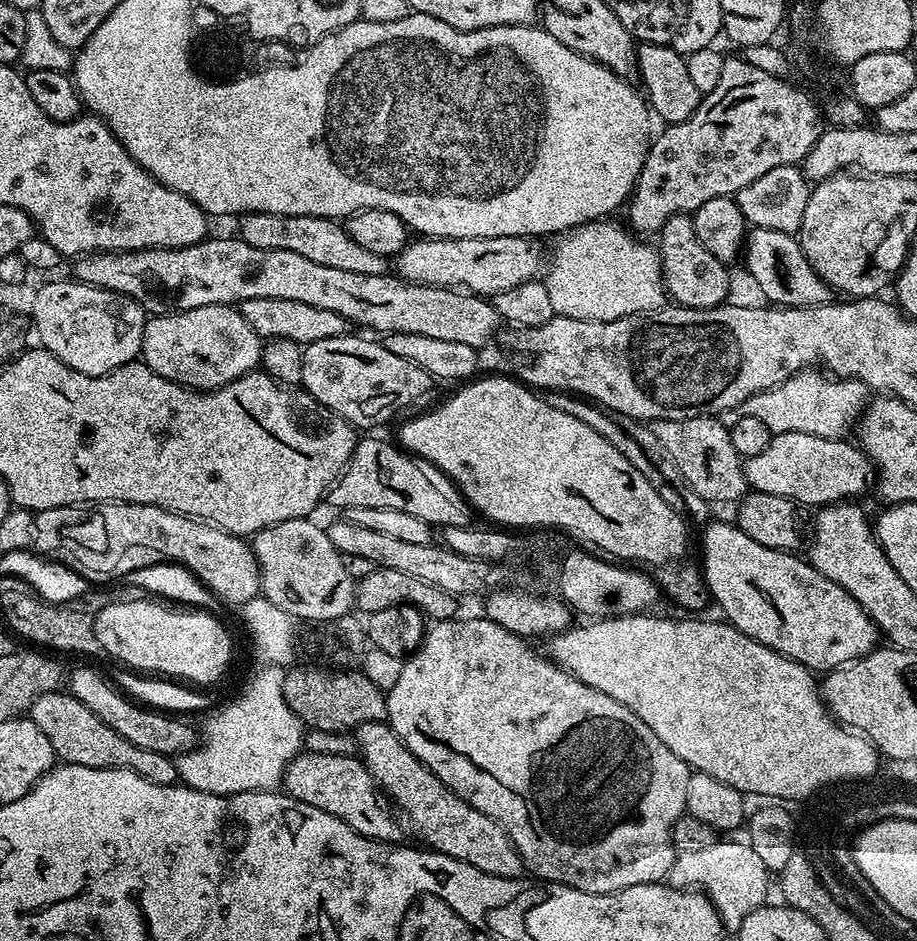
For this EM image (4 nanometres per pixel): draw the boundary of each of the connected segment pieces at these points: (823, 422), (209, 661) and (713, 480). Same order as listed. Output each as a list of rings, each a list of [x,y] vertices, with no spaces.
[[[805,370],[776,388],[746,398],[734,412],[742,418],[760,419],[765,426],[770,426],[773,434],[801,432],[840,438],[848,427],[848,431],[853,427],[854,417],[864,411],[869,399],[870,389],[861,380],[833,378],[820,370]]]
[[[149,598],[106,606],[94,617],[92,625],[100,643],[100,652],[109,652],[114,659],[124,663],[121,665],[144,674],[163,674],[165,677],[179,678],[196,686],[208,686],[206,684],[214,683],[227,670],[228,663],[232,660],[232,640],[228,637],[227,630],[216,620],[218,619],[215,615],[204,610],[181,610],[179,607]]]
[[[695,416],[688,419],[653,420],[650,427],[662,449],[676,462],[686,482],[698,496],[711,504],[737,503],[748,490],[742,457],[730,439],[729,427],[716,416]]]

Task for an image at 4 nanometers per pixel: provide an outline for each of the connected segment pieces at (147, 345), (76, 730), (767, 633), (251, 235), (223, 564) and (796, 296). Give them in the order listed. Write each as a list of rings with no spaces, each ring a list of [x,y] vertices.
[[[230,304],[214,306],[198,306],[185,312],[156,314],[145,323],[144,346],[142,349],[143,363],[151,372],[157,372],[162,378],[182,384],[185,388],[211,390],[221,388],[234,382],[239,376],[245,376],[260,363],[262,338],[242,318],[239,307]]]
[[[64,690],[42,694],[30,709],[30,719],[54,746],[57,757],[65,764],[90,766],[91,768],[125,768],[137,772],[142,778],[159,784],[177,783],[176,762],[171,756],[163,756],[154,750],[142,750],[142,746],[134,746],[118,730],[110,730],[98,714],[86,710],[78,698]]]
[[[714,523],[704,528],[702,571],[708,595],[724,611],[723,619],[727,623],[816,674],[827,674],[833,668],[843,668],[877,647],[876,623],[864,613],[858,602],[854,602],[854,598],[850,598],[850,594],[846,594],[846,590],[842,590],[842,586],[830,582],[830,578],[822,575],[807,559],[799,560],[796,554],[788,550],[762,546],[746,538],[735,523]]]
[[[250,212],[240,222],[239,239],[245,240],[250,246],[258,246],[258,250],[290,250],[294,254],[302,254],[302,258],[310,258],[310,262],[318,262],[321,266],[331,266],[337,270],[351,270],[354,274],[382,276],[390,268],[389,257],[374,254],[374,250],[358,246],[358,242],[350,238],[343,223],[327,216],[287,216]]]
[[[96,502],[91,506],[67,504],[35,513],[35,551],[60,561],[89,582],[127,577],[136,568],[172,561],[183,564],[223,601],[241,606],[261,595],[260,567],[247,539],[231,536],[215,524],[179,516],[158,506]]]
[[[752,228],[747,233],[742,249],[742,261],[748,267],[756,288],[772,306],[786,308],[813,308],[829,303],[833,299],[833,289],[812,269],[806,254],[796,236],[787,236],[778,230]]]

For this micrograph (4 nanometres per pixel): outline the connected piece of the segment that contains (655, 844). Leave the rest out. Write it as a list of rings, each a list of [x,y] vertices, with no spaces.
[[[437,620],[431,625],[432,629],[424,636],[420,649],[404,660],[402,674],[394,688],[386,692],[388,701],[387,723],[398,734],[414,755],[433,774],[444,783],[447,788],[454,790],[458,798],[462,798],[474,810],[488,816],[494,822],[503,826],[512,846],[524,860],[524,867],[533,877],[553,884],[565,884],[574,890],[582,890],[586,894],[602,894],[610,896],[618,890],[626,890],[630,886],[643,884],[659,884],[667,877],[670,866],[676,861],[677,851],[672,844],[672,827],[686,812],[686,782],[690,782],[693,769],[674,750],[670,750],[622,702],[614,702],[610,694],[602,694],[602,690],[594,690],[586,682],[572,676],[566,669],[558,667],[543,651],[535,652],[525,637],[498,626],[493,620]]]

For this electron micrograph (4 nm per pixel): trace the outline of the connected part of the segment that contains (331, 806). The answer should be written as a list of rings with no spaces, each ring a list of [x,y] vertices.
[[[301,751],[300,755],[289,760],[288,768],[284,771],[282,788],[294,799],[306,802],[318,810],[326,810],[326,814],[334,814],[334,818],[346,822],[346,826],[366,838],[382,840],[386,844],[399,844],[405,839],[405,825],[397,809],[381,792],[379,784],[369,774],[363,760],[355,755],[339,756]]]

